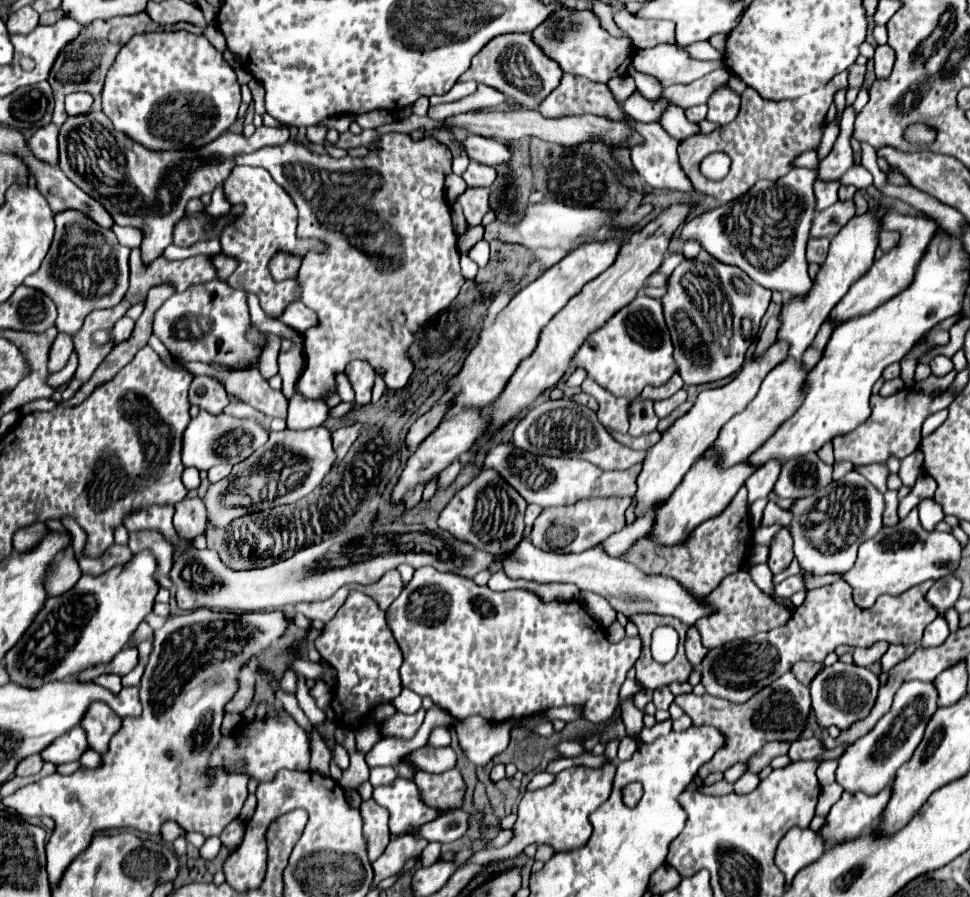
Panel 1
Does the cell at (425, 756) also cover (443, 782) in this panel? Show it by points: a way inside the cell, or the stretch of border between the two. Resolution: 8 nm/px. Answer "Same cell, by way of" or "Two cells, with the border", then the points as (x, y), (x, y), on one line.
Two cells, with the border (406, 759), (413, 762), (414, 765), (417, 765), (417, 768), (423, 769), (425, 772), (428, 773), (444, 773), (444, 771), (449, 771), (456, 768)

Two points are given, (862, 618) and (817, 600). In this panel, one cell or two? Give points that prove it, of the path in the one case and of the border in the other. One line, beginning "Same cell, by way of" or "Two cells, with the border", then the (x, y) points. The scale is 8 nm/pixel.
Same cell, by way of (856, 625)

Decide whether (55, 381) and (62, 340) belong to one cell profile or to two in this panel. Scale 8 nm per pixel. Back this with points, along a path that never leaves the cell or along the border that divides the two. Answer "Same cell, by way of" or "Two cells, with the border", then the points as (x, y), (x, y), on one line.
Two cells, with the border (52, 371), (62, 370), (67, 365), (73, 350), (75, 350)

